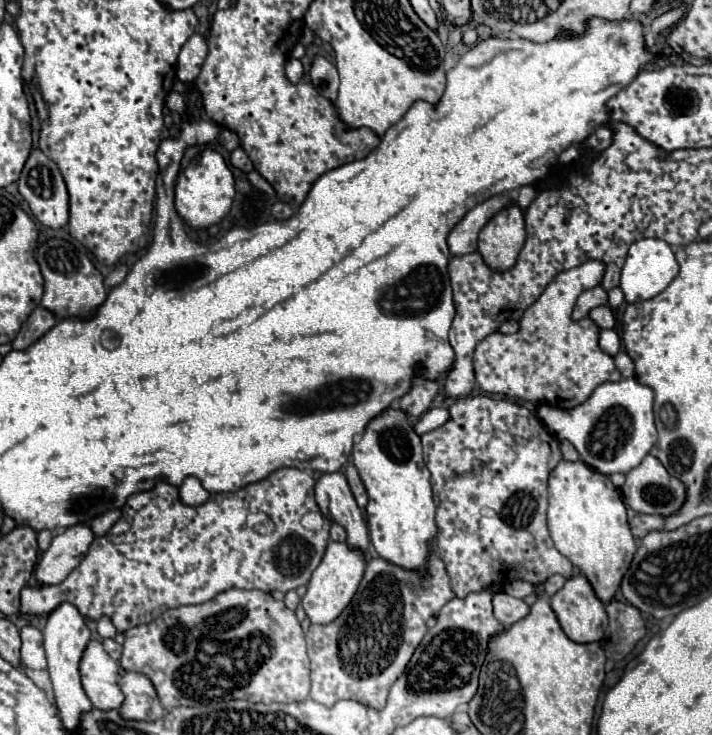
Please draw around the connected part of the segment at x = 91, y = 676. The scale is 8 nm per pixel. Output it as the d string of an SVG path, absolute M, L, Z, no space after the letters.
M97 640L89 642L79 670L81 670L83 690L95 708L105 710L105 712L111 708L115 710L121 708L125 696L117 684L119 666L115 660L107 656L101 642Z

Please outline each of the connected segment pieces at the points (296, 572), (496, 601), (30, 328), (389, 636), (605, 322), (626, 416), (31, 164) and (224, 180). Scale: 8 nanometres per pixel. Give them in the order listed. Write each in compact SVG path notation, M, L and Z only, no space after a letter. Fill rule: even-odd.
M279 468L261 482L249 484L235 492L213 492L205 504L187 506L179 500L177 486L159 482L153 490L139 492L127 498L125 506L121 508L123 514L113 524L111 532L93 540L83 562L61 584L25 586L21 592L19 610L23 614L49 616L59 604L69 602L81 612L85 620L99 620L101 616L109 616L117 632L123 634L133 626L149 624L169 608L179 608L185 604L203 604L231 588L289 592L299 586L305 586L311 580L313 570L319 566L329 542L327 528L311 532L301 526L301 516L317 508L313 500L313 488L315 480L305 470ZM251 512L265 512L275 524L273 534L261 536L251 530L245 522L247 514Z
M499 592L493 596L493 612L499 622L503 622L505 626L511 626L511 624L517 624L519 620L523 620L523 616L527 616L529 606L525 604L525 600Z
M37 306L35 312L27 318L27 322L23 324L21 332L17 334L17 338L13 340L13 348L15 350L25 350L29 348L35 340L39 340L45 332L49 332L53 326L57 324L57 318L45 310L43 306Z
M431 554L429 558L431 578L423 580L419 572L403 570L383 558L373 558L367 568L365 576L359 584L359 590L351 604L339 614L337 620L325 626L311 626L307 632L307 650L311 660L311 698L323 706L333 706L339 700L357 700L359 704L375 710L383 710L387 704L387 694L395 680L403 674L409 658L413 656L415 648L423 640L427 632L425 622L455 596L449 586L449 576L445 572L443 562Z
M607 306L593 308L593 310L589 312L589 318L593 318L599 328L615 328L615 318L613 318L613 314L611 314L611 308L607 308Z
M635 378L605 382L595 388L589 400L571 410L543 404L539 406L537 416L551 434L555 434L559 440L569 440L587 466L607 476L615 472L627 474L631 468L641 464L657 442L653 422L653 392Z
M33 150L23 172L19 178L19 192L21 196L29 202L33 216L49 228L63 228L69 222L69 194L67 194L67 186L65 180L57 168L57 164L47 158L41 150Z
M211 148L199 152L189 162L189 166L179 174L175 184L175 208L179 216L193 228L207 228L211 224L217 224L229 212L233 196L235 196L235 178L225 158Z

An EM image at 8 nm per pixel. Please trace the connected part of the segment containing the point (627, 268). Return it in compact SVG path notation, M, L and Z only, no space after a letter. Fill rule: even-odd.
M641 238L641 240L633 242L629 248L625 266L621 270L621 284L619 286L621 286L625 300L629 304L643 302L643 300L651 300L657 294L661 294L671 284L671 280L677 276L677 272L679 272L679 262L675 260L675 254L665 240Z

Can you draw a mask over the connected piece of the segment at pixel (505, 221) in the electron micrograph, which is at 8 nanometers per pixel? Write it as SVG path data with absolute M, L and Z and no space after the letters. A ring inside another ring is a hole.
M517 204L503 208L495 214L479 234L477 252L483 256L485 264L503 272L515 266L517 256L525 244L525 220Z

